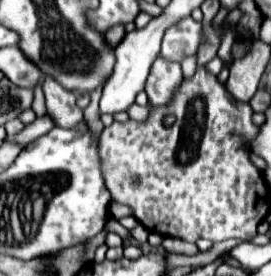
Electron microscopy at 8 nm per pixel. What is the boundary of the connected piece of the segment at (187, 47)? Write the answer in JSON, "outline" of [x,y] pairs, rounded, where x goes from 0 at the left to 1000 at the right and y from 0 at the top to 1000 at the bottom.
{"outline":[[[705,58],[683,72],[668,65],[661,87],[624,94],[609,130],[601,130],[601,167],[594,167],[594,203],[668,225],[675,203],[690,196],[727,196],[734,152],[742,152],[742,87],[720,80]]]}

